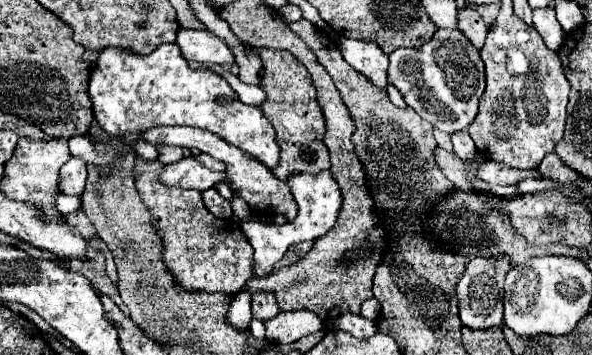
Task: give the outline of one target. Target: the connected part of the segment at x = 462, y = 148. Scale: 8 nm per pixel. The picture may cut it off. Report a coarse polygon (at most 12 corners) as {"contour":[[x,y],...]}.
{"contour":[[468,131],[452,135],[454,155],[474,161],[478,151]]}

